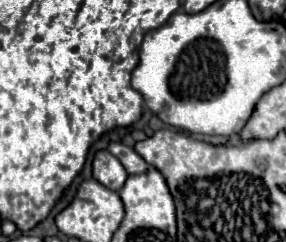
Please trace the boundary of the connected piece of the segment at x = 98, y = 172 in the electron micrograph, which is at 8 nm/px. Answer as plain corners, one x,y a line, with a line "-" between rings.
100,150
96,152
94,160
92,160
92,176
104,184
110,190
120,190
128,178
128,174
124,172
124,166
120,164
120,160
116,156
112,156
108,150

